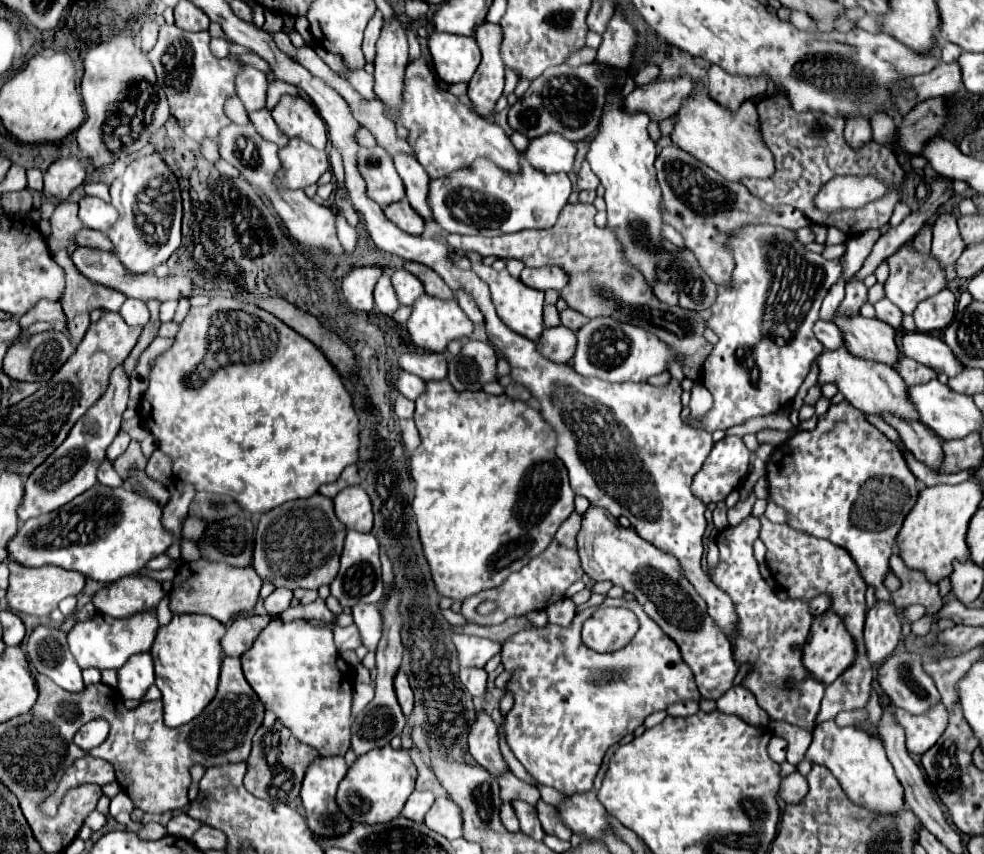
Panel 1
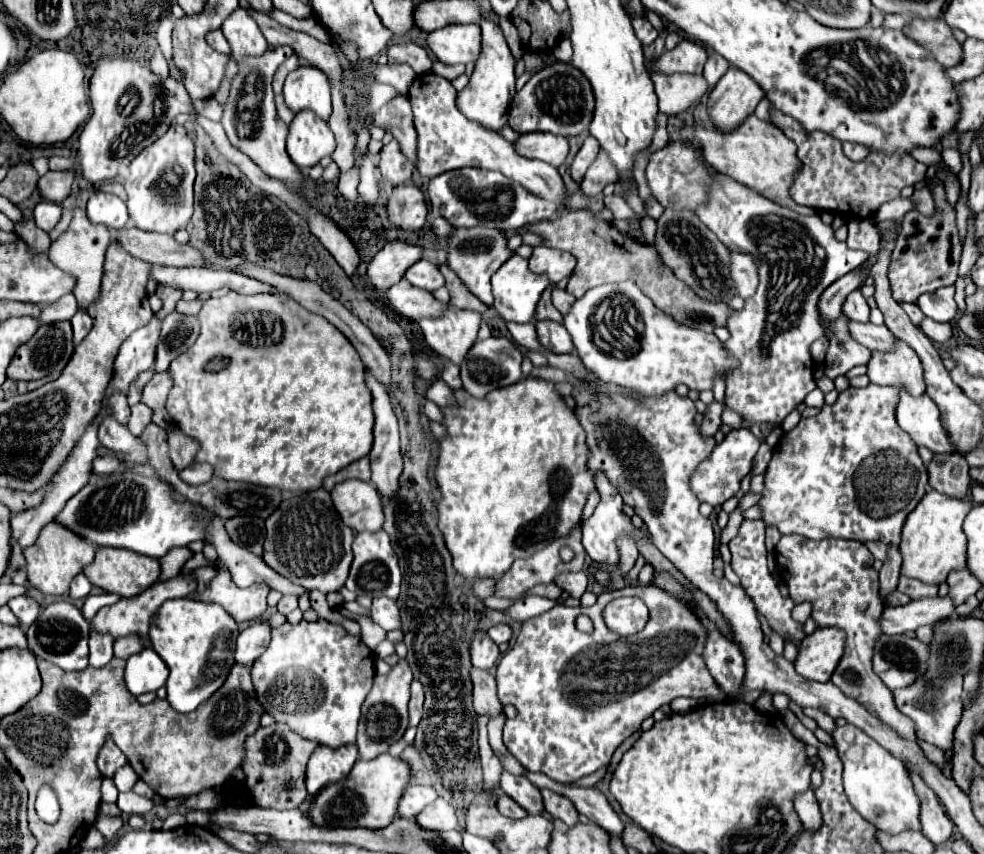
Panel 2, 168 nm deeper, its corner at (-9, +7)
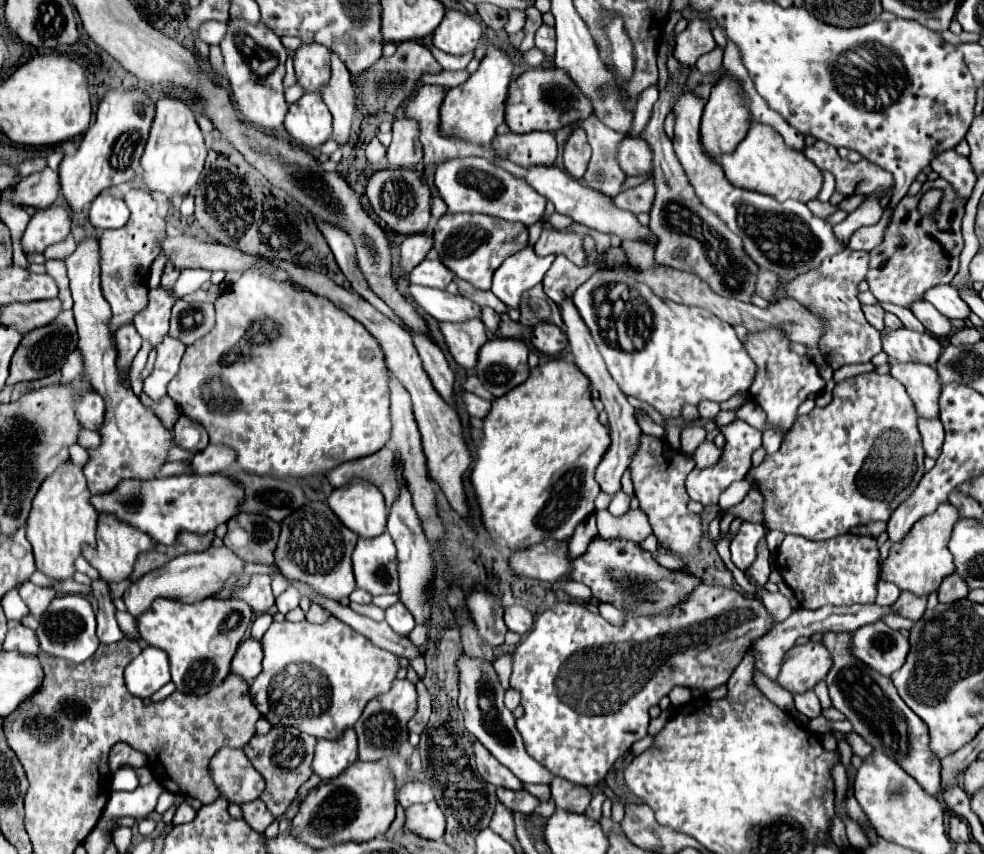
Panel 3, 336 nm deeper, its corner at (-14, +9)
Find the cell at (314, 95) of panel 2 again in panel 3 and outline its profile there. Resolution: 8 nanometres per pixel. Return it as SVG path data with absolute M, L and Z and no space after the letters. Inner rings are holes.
M319 43L301 45L293 61L297 85L301 85L305 93L321 95L321 89L329 83L329 49Z

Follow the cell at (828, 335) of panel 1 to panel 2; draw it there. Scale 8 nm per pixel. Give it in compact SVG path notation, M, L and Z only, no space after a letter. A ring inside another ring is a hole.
M850 323L852 337L872 351L892 351L896 347L896 337L886 325L874 323Z

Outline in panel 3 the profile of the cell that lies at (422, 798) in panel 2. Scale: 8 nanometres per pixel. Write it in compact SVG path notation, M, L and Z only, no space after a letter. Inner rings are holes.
M411 781L411 783L405 783L399 791L397 791L397 801L401 803L403 809L415 805L415 803L427 803L435 799L435 793L433 793L433 787L429 783L423 783L423 781Z

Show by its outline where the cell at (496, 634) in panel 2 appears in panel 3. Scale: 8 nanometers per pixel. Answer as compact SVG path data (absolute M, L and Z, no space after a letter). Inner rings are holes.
M507 607L505 609L505 625L509 631L525 635L533 627L533 615L525 607Z

